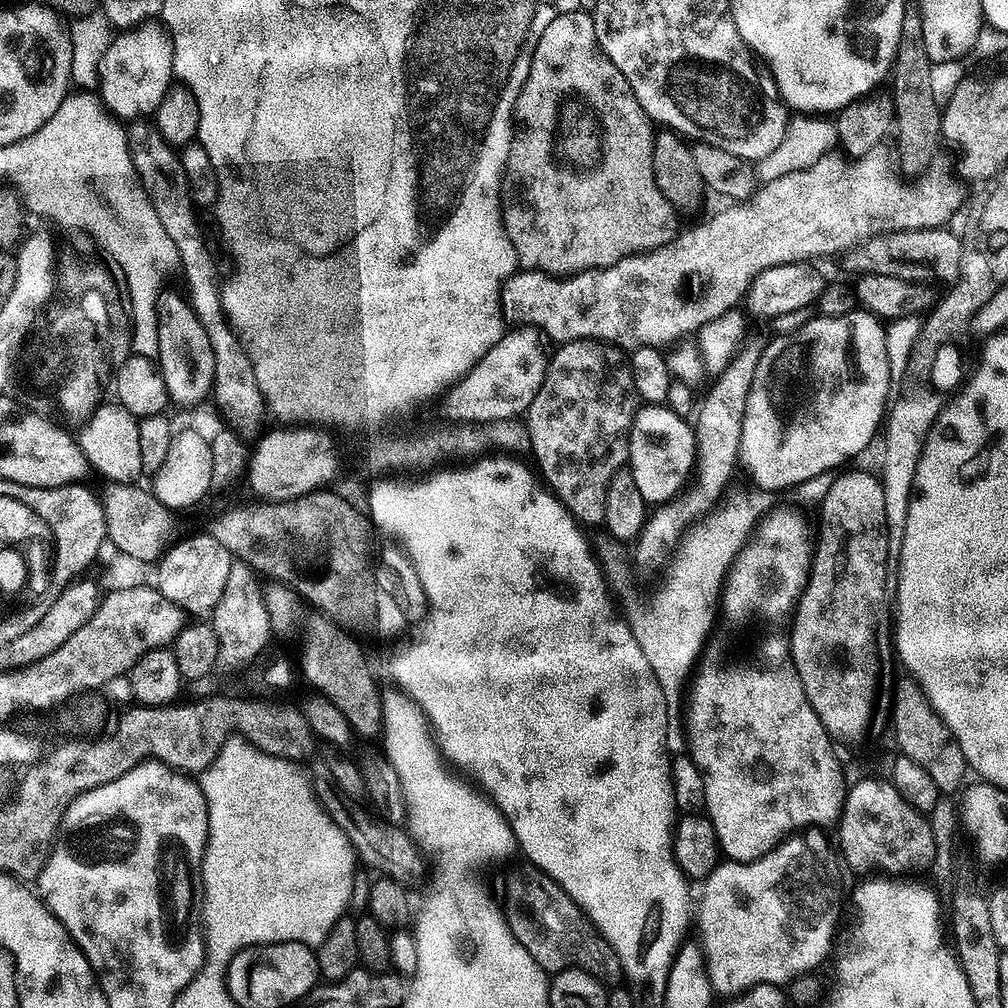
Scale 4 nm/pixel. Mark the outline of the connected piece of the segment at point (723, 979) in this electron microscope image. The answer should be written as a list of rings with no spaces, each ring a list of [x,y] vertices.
[[[793,835],[783,844],[778,845],[773,852],[767,852],[762,858],[751,860],[748,864],[740,864],[737,860],[721,862],[716,865],[716,869],[709,874],[707,880],[703,881],[701,888],[704,889],[698,892],[698,928],[700,924],[698,944],[704,953],[704,967],[708,973],[708,981],[717,997],[735,998],[759,984],[787,985],[789,982],[816,970],[814,968],[827,958],[828,951],[832,948],[832,939],[836,936],[836,923],[840,920],[840,884],[832,877],[831,866],[824,860],[816,860],[816,855],[820,852],[819,842],[807,840],[804,836],[807,835]]]

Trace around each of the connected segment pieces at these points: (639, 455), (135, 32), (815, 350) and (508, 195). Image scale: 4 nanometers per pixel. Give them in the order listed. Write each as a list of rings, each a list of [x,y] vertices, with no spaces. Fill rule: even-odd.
[[[664,404],[637,407],[636,416],[628,430],[627,467],[634,474],[638,491],[649,505],[661,505],[676,496],[693,475],[695,459],[693,425],[685,417],[674,414]]]
[[[156,20],[144,21],[113,37],[101,62],[98,92],[105,108],[117,119],[144,118],[155,113],[174,75],[173,42],[167,28]]]
[[[853,310],[844,316],[817,315],[797,332],[791,332],[789,336],[777,335],[772,338],[776,340],[768,340],[763,345],[741,420],[738,461],[759,491],[773,494],[791,484],[804,484],[846,463],[875,436],[877,439],[890,400],[888,384],[894,380],[888,368],[885,329],[871,312]]]
[[[577,10],[554,18],[554,22],[550,22],[550,26],[542,30],[542,38],[538,38],[538,46],[530,62],[530,74],[526,74],[526,82],[516,98],[514,131],[511,133],[508,160],[504,163],[504,175],[500,182],[500,217],[510,238],[510,246],[516,255],[517,265],[530,272],[544,272],[547,276],[567,278],[576,276],[580,272],[609,268],[622,262],[627,256],[652,252],[656,248],[661,248],[663,244],[671,242],[672,237],[678,232],[678,228],[675,228],[677,213],[654,182],[653,139],[653,121],[649,120],[648,115],[642,110],[638,98],[634,98],[634,90],[630,90],[630,82],[622,78],[622,70],[618,70],[618,66],[610,62],[610,58],[598,42],[593,13],[588,10]]]

